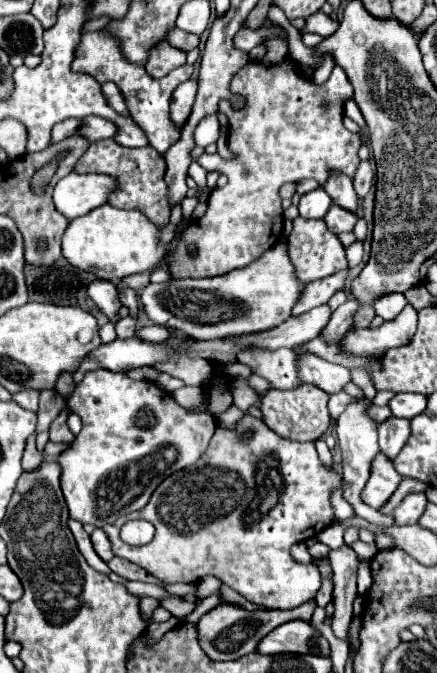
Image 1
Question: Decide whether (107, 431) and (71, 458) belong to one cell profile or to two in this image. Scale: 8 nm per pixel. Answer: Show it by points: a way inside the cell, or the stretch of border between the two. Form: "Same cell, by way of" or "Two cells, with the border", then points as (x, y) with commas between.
Same cell, by way of (91, 444)

